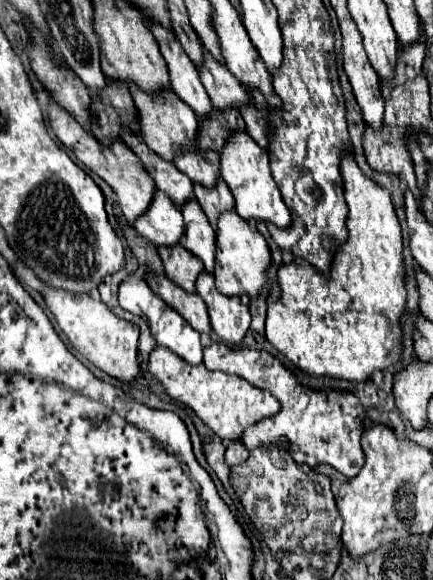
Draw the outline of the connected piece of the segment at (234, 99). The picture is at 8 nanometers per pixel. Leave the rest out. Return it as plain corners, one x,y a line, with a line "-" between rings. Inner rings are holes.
202,46
204,62
198,68
200,80
204,82
204,88
208,90
208,96
212,100
212,106
218,110
224,108
240,108
248,102
248,92
244,86
236,80
236,76
228,70
226,64
218,62
204,46

